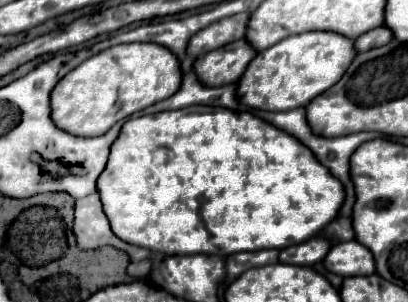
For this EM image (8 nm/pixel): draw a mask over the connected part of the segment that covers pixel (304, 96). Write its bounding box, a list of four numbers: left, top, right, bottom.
[237,31,357,111]

